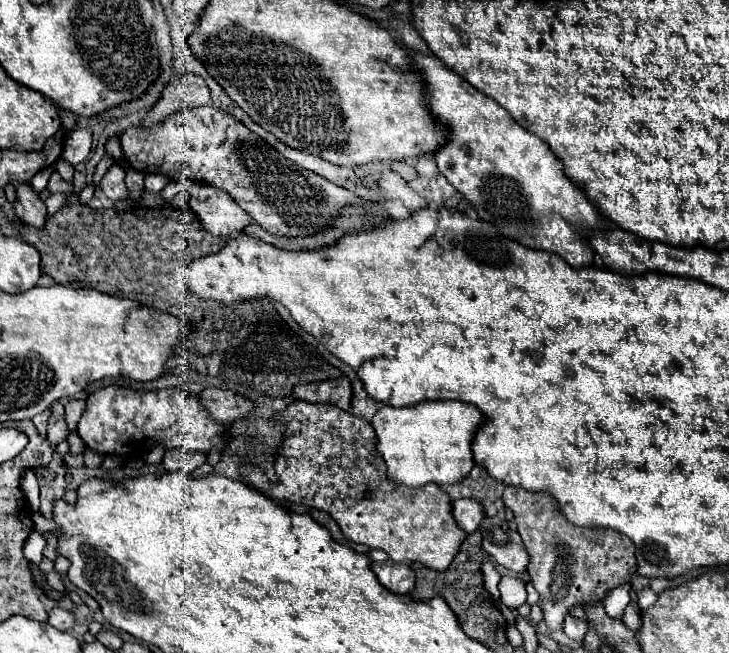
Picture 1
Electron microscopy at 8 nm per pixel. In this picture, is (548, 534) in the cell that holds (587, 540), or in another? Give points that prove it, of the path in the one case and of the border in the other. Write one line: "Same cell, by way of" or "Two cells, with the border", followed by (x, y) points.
Same cell, by way of (566, 537)

